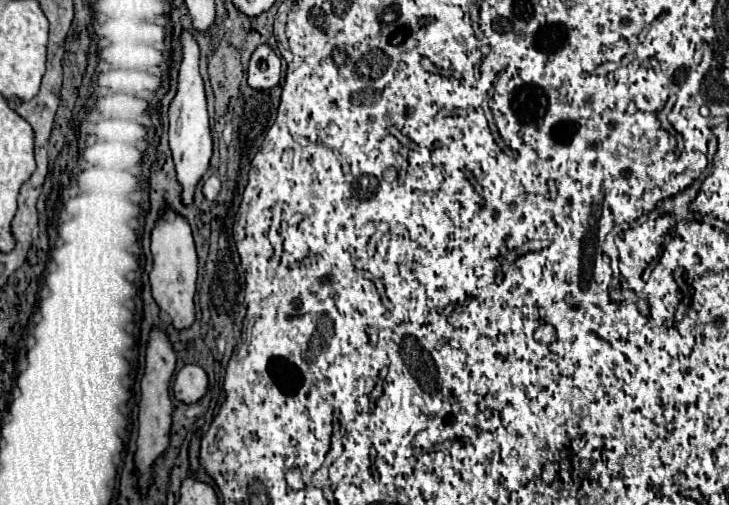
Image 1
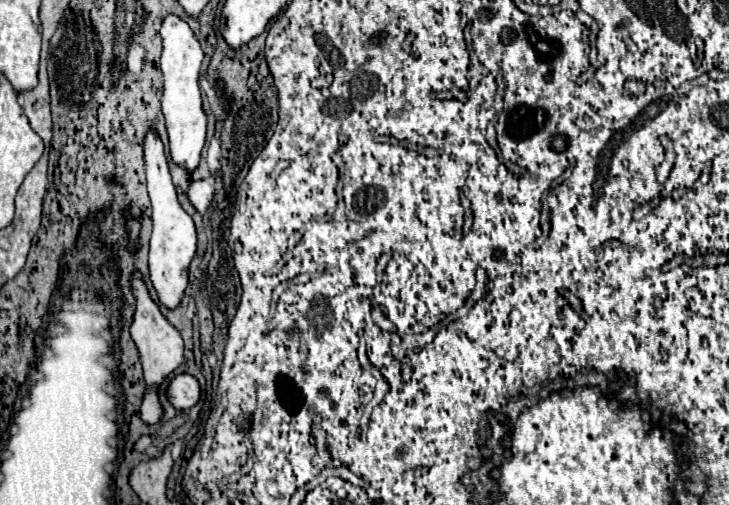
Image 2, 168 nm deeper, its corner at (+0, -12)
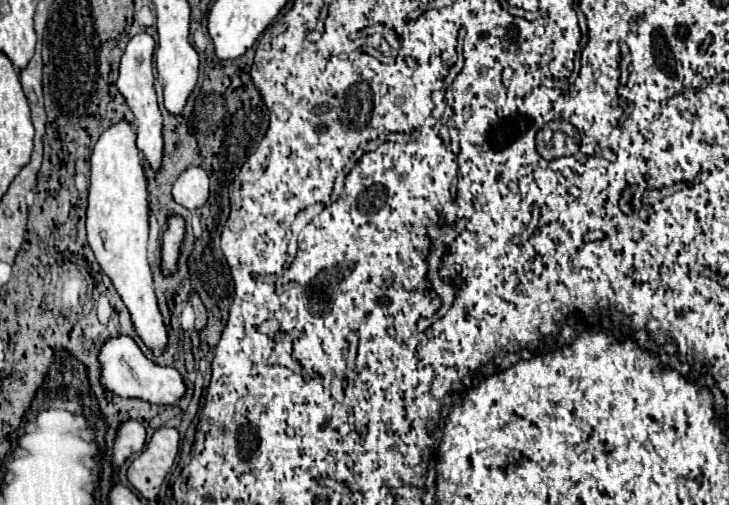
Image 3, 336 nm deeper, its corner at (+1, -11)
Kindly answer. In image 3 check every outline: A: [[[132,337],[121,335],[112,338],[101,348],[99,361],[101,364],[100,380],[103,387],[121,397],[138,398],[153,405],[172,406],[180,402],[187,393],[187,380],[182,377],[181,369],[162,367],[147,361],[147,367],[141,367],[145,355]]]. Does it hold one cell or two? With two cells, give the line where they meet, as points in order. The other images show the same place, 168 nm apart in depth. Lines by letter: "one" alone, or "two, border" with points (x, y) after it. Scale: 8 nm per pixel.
A: one

